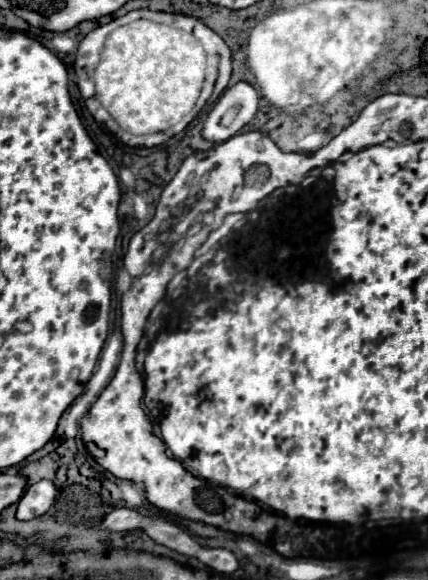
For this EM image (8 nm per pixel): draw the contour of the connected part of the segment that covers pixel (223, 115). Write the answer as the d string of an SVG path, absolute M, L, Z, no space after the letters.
M237 82L227 88L203 124L203 138L221 144L249 124L257 112L257 90L247 82Z

